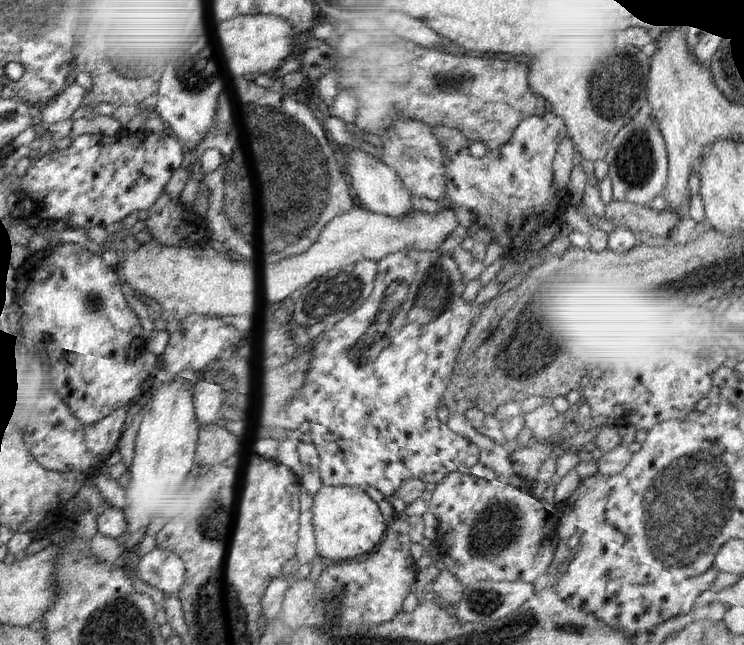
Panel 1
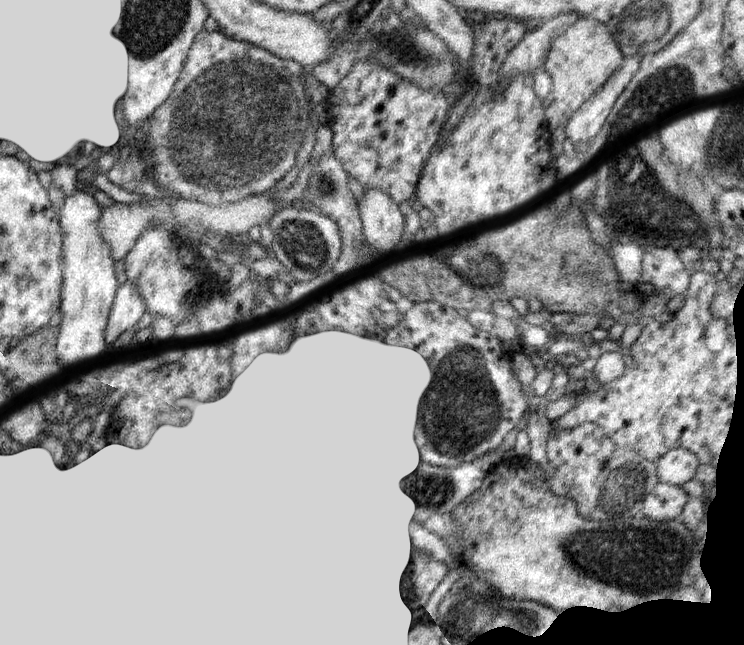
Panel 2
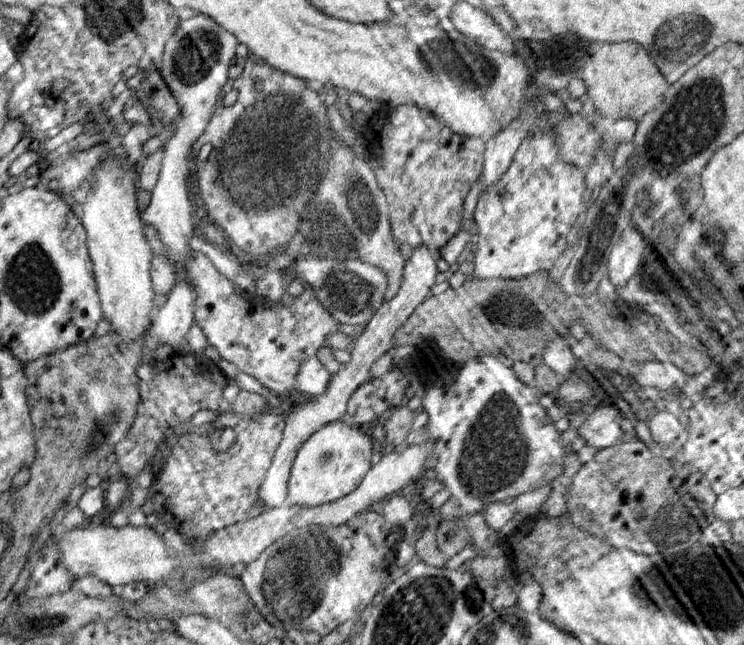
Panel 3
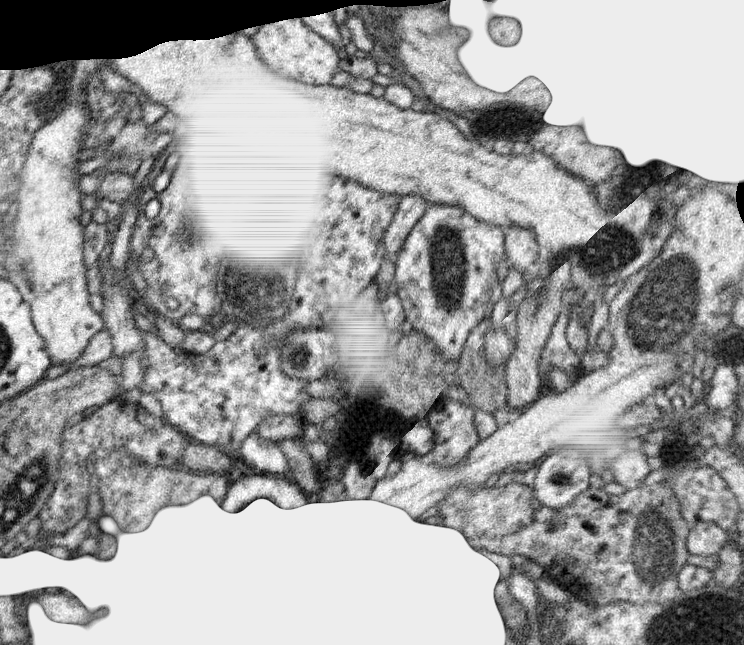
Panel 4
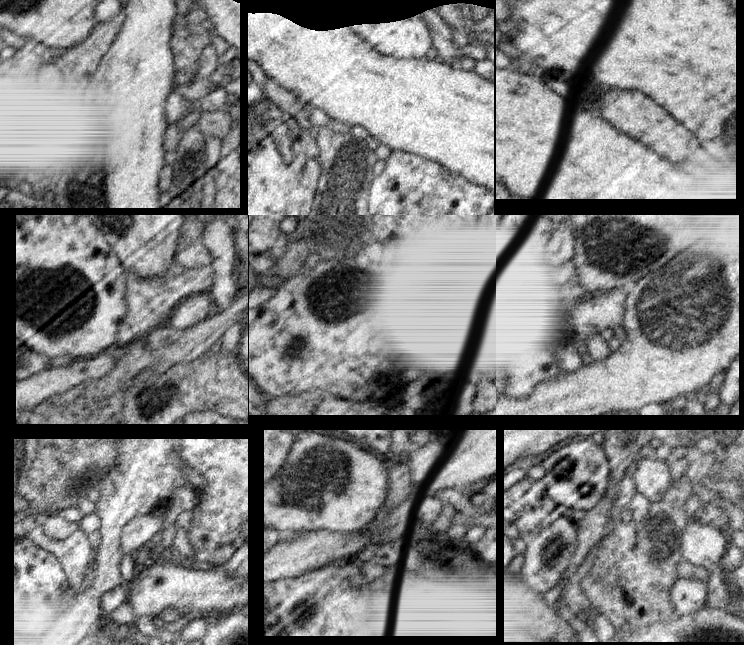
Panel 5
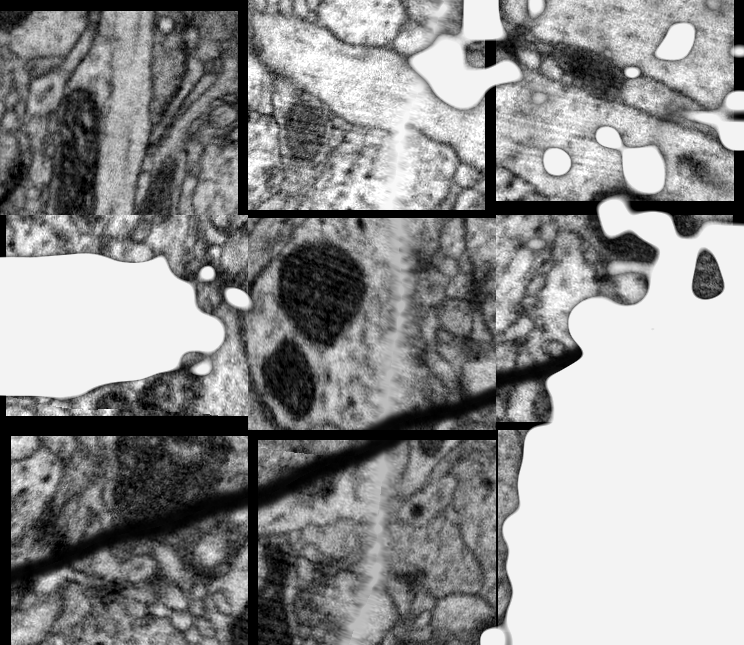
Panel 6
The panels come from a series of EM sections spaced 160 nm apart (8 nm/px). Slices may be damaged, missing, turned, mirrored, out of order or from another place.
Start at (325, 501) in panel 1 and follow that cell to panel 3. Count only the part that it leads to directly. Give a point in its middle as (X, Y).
(333, 462)

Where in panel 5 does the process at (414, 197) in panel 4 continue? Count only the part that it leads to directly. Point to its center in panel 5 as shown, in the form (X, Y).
(491, 219)

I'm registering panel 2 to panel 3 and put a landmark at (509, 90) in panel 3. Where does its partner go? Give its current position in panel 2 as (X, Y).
(477, 73)

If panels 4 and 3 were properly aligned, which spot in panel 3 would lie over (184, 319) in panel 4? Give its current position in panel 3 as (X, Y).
(255, 256)

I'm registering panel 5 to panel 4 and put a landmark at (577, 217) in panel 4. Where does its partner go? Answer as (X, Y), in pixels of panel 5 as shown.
(625, 190)

